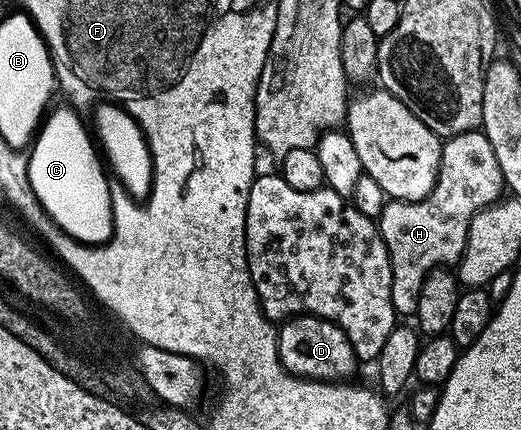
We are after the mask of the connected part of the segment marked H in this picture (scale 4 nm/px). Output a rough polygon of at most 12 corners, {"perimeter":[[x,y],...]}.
{"perimeter":[[475,130],[443,143],[423,200],[377,217],[392,306],[413,317],[433,268],[462,259],[504,181]]}

